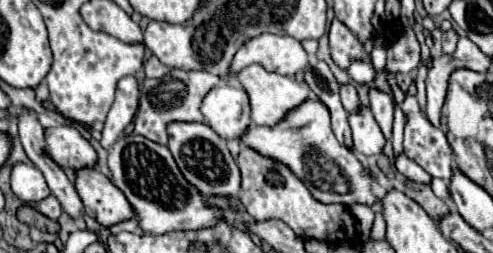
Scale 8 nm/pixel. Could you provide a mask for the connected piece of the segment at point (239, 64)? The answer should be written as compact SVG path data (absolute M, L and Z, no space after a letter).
M262 33L258 37L248 39L236 51L230 63L230 71L240 73L252 63L262 65L266 71L294 77L296 73L304 71L304 67L308 65L308 57L298 39L292 39L290 35Z

